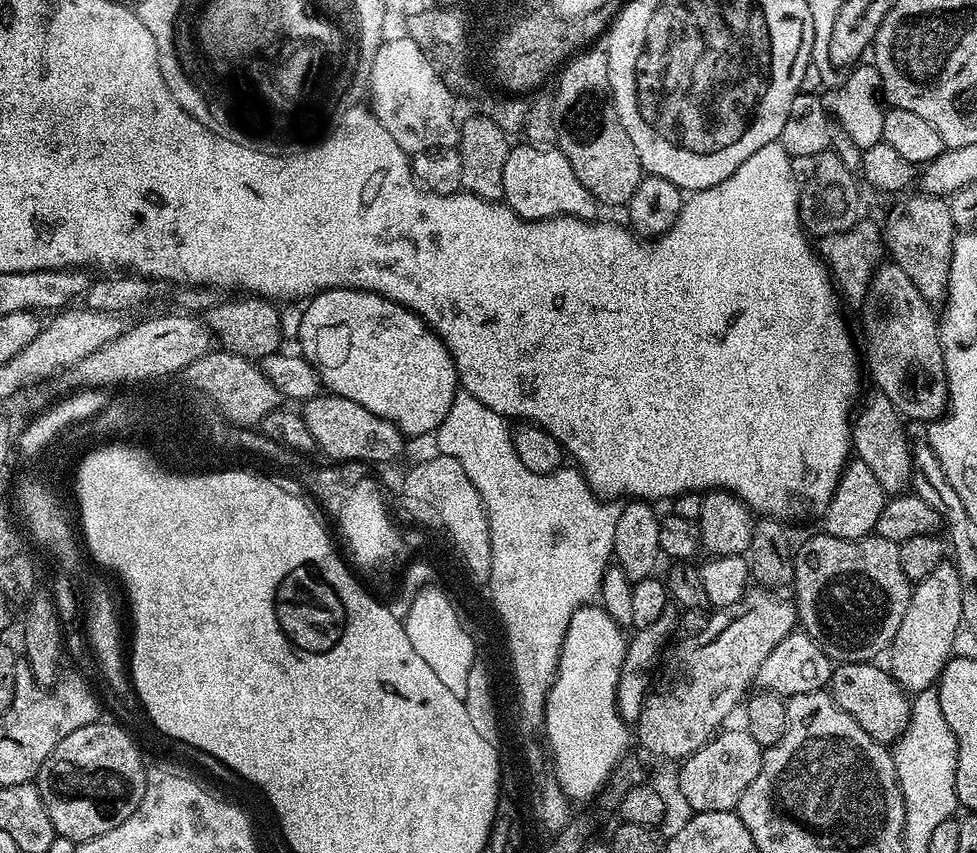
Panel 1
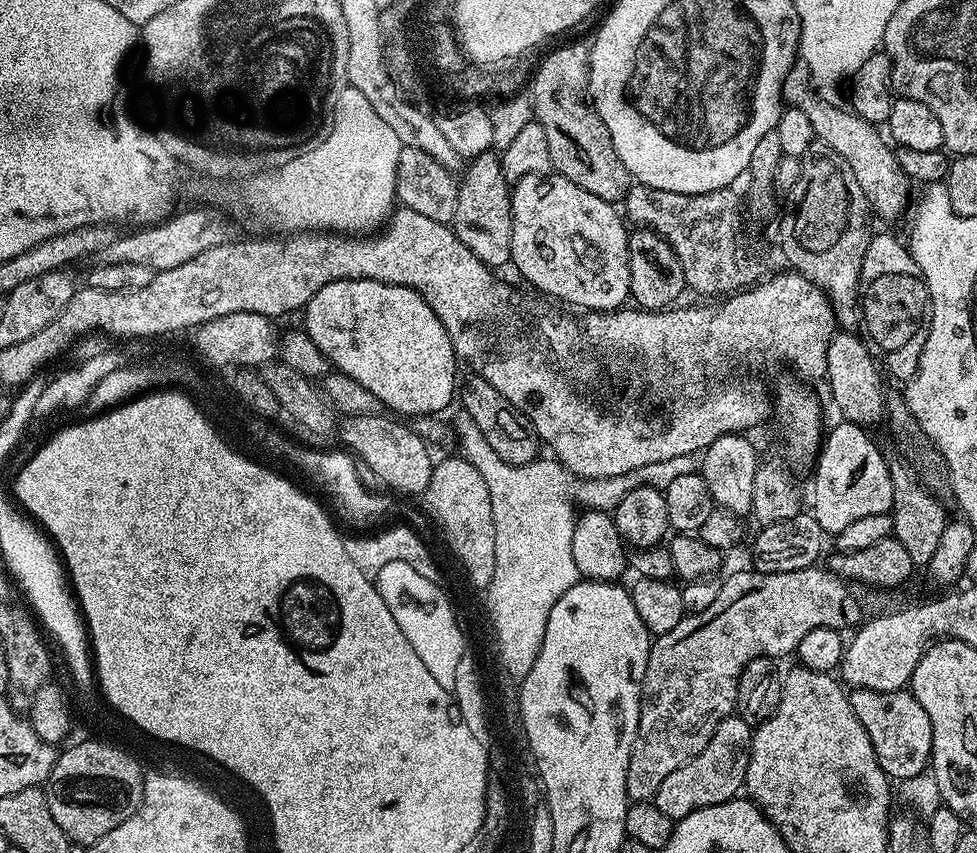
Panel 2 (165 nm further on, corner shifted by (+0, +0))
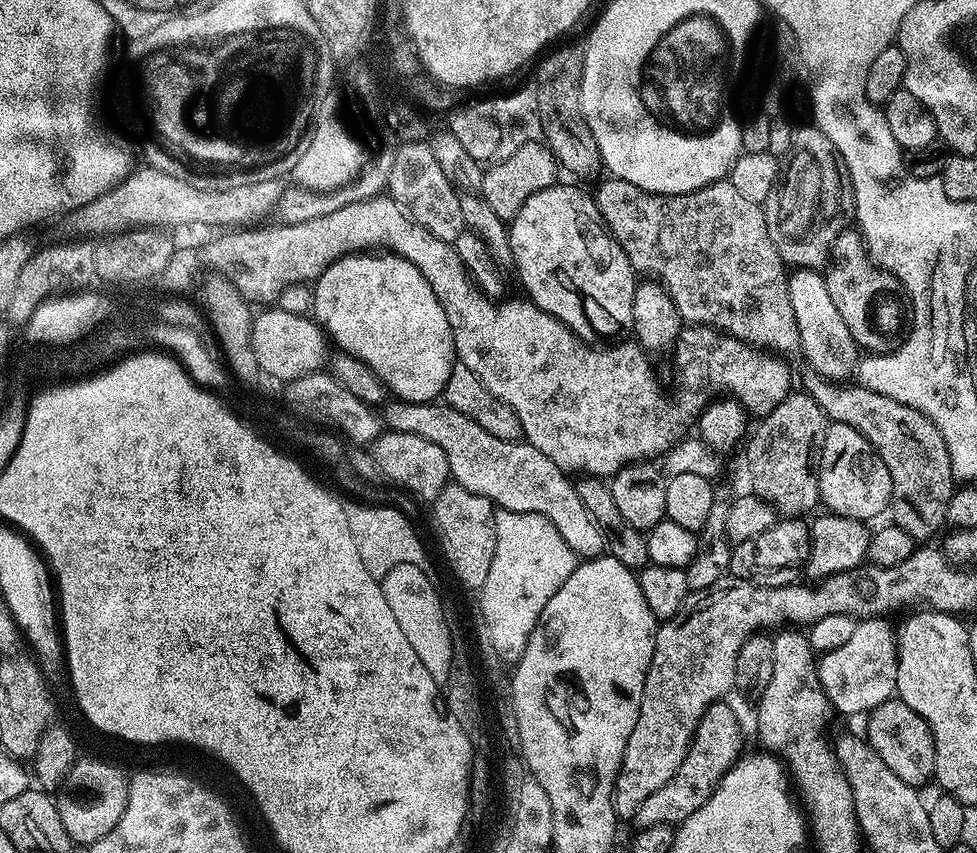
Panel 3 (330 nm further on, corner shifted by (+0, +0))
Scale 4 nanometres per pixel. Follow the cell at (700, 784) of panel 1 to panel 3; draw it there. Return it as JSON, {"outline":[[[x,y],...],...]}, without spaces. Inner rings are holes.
{"outline":[[[728,702],[711,704],[702,714],[692,735],[690,746],[686,750],[686,758],[682,758],[682,766],[678,766],[674,778],[670,778],[670,782],[666,782],[662,790],[650,794],[650,798],[646,798],[642,806],[638,806],[634,817],[635,827],[649,828],[655,824],[678,826],[686,818],[690,818],[694,810],[702,810],[710,794],[714,794],[718,782],[722,782],[724,775],[740,759],[742,755],[740,747],[743,744],[744,736],[740,733],[740,720],[736,717],[735,710]]]}

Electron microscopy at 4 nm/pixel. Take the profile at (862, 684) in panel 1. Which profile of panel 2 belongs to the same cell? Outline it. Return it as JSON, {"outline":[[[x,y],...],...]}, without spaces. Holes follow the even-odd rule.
{"outline":[[[853,687],[848,701],[870,738],[870,746],[874,746],[878,766],[882,766],[889,781],[903,782],[925,772],[932,759],[930,714],[922,710],[911,691],[883,692]]]}

